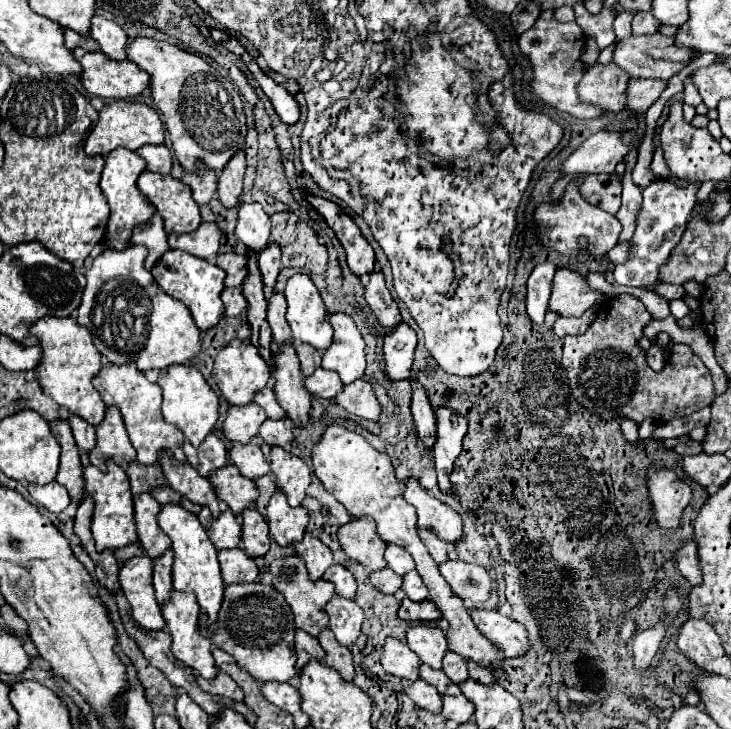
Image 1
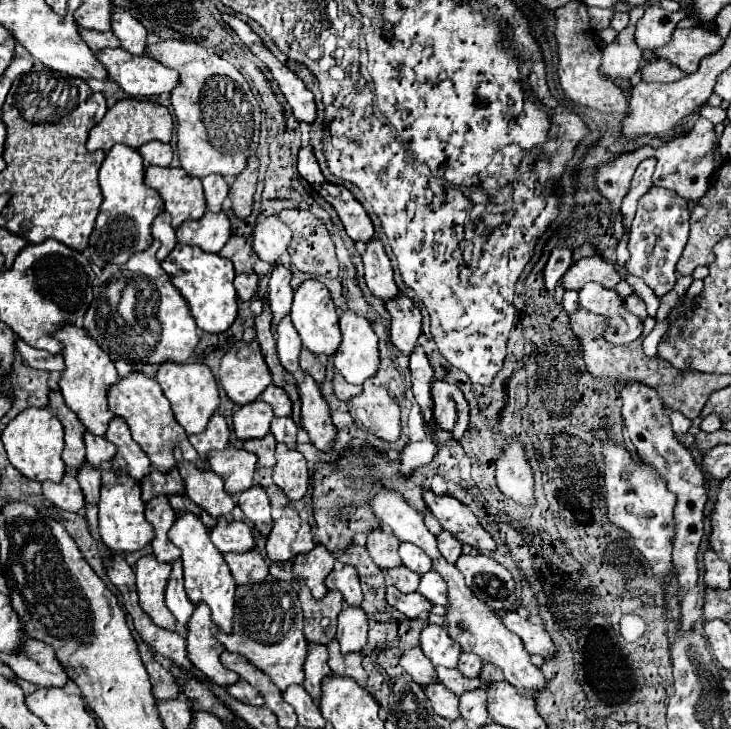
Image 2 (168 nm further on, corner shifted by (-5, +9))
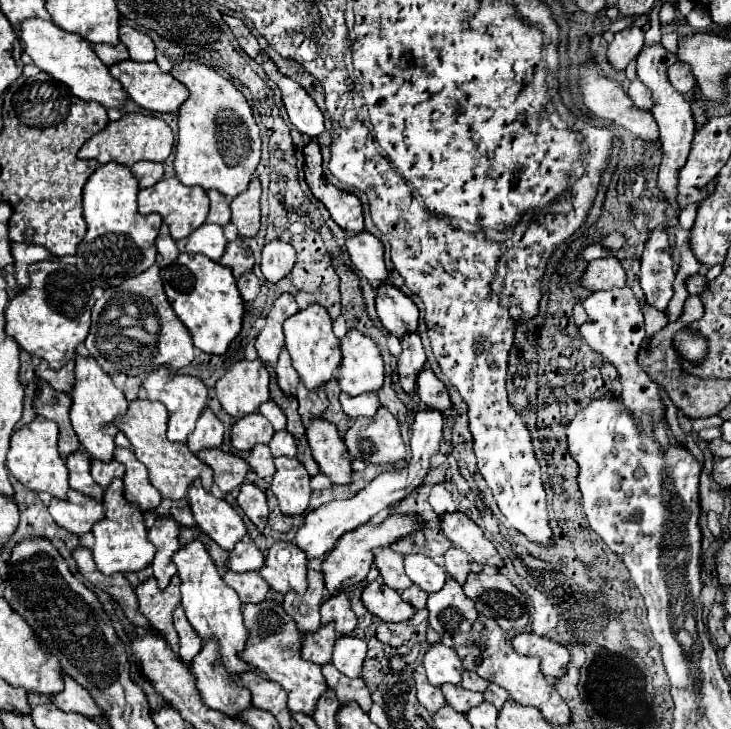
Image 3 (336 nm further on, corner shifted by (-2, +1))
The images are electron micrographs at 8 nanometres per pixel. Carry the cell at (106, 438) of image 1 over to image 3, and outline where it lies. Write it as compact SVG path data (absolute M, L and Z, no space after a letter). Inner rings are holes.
M116 447L114 459L120 461L120 463L124 463L124 467L126 467L126 473L122 477L122 481L124 481L124 497L130 503L136 503L142 511L152 509L154 505L158 505L158 501L162 499L162 495L150 483L146 467L142 467L142 463L136 459L136 455L132 453L132 449L128 449L128 447Z

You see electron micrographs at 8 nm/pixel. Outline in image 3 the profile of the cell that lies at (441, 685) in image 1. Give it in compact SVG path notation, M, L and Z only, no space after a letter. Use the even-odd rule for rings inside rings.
M442 685L442 693L446 697L446 703L454 707L460 713L466 713L474 705L480 705L484 701L482 693L478 691L466 691L462 685Z

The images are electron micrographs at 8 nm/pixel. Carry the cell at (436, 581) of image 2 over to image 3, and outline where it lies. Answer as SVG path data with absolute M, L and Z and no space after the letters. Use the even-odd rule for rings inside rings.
M448 579L440 591L428 595L426 609L430 611L430 627L438 633L452 635L466 633L478 615L474 603L462 593L462 587L454 579Z

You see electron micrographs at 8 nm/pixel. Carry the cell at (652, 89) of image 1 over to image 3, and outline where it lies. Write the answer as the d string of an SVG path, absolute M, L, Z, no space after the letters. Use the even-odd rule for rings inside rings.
M674 63L672 67L668 67L668 81L672 83L672 87L678 91L678 93L688 93L696 87L696 81L694 81L694 75L690 73L690 67L688 65L682 65L682 63Z

